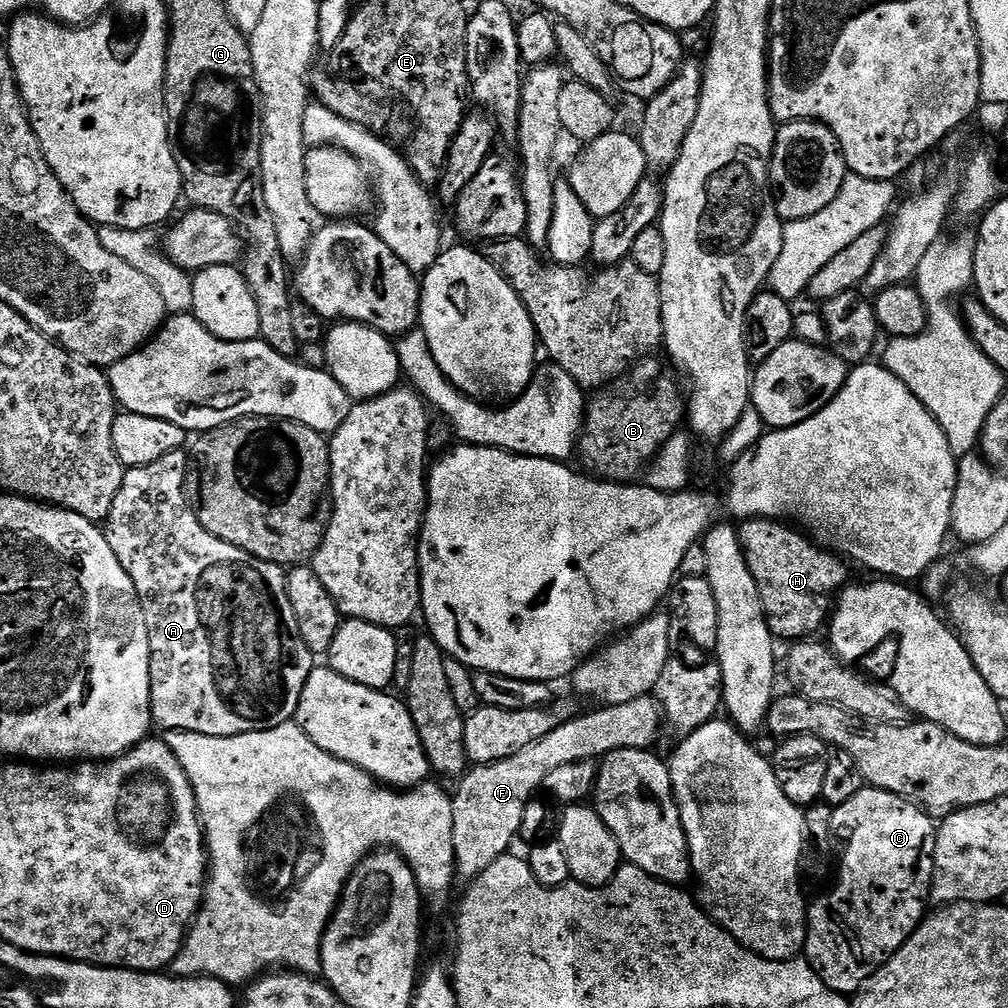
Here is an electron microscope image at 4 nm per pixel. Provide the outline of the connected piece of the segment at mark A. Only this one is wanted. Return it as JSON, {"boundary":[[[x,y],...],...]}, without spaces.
{"boundary":[[[184,450],[171,452],[158,458],[158,462],[150,462],[141,468],[127,469],[106,521],[110,550],[114,550],[118,562],[122,562],[126,574],[130,574],[146,614],[146,630],[150,634],[152,719],[157,729],[170,732],[193,732],[207,736],[237,736],[247,732],[265,732],[279,724],[287,724],[295,717],[300,695],[306,686],[306,678],[310,678],[314,667],[314,653],[308,649],[306,642],[302,642],[302,634],[294,618],[294,606],[290,606],[285,569],[274,562],[259,560],[258,557],[230,542],[222,542],[222,538],[214,538],[214,534],[210,534],[210,530],[202,526],[197,509],[188,508],[188,496],[184,493],[184,475],[188,472],[190,456],[186,453]]]}

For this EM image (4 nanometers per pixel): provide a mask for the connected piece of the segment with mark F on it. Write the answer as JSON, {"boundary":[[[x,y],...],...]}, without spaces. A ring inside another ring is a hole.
{"boundary":[[[651,695],[634,698],[634,702],[622,702],[596,706],[593,712],[585,711],[570,722],[559,724],[546,738],[530,742],[518,754],[495,760],[493,764],[469,767],[452,796],[452,841],[456,855],[456,870],[462,877],[475,878],[505,855],[520,834],[522,814],[537,795],[536,792],[548,780],[558,766],[570,766],[570,762],[599,761],[614,750],[653,747],[652,743],[662,732],[662,709]]]}

